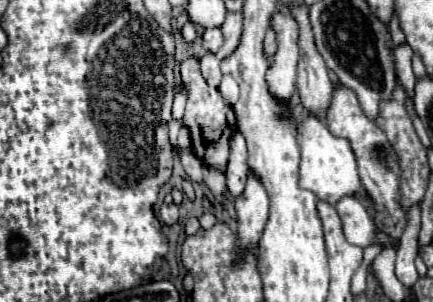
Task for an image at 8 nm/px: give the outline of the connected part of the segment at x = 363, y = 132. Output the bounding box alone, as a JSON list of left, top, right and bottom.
[327,87,407,239]

